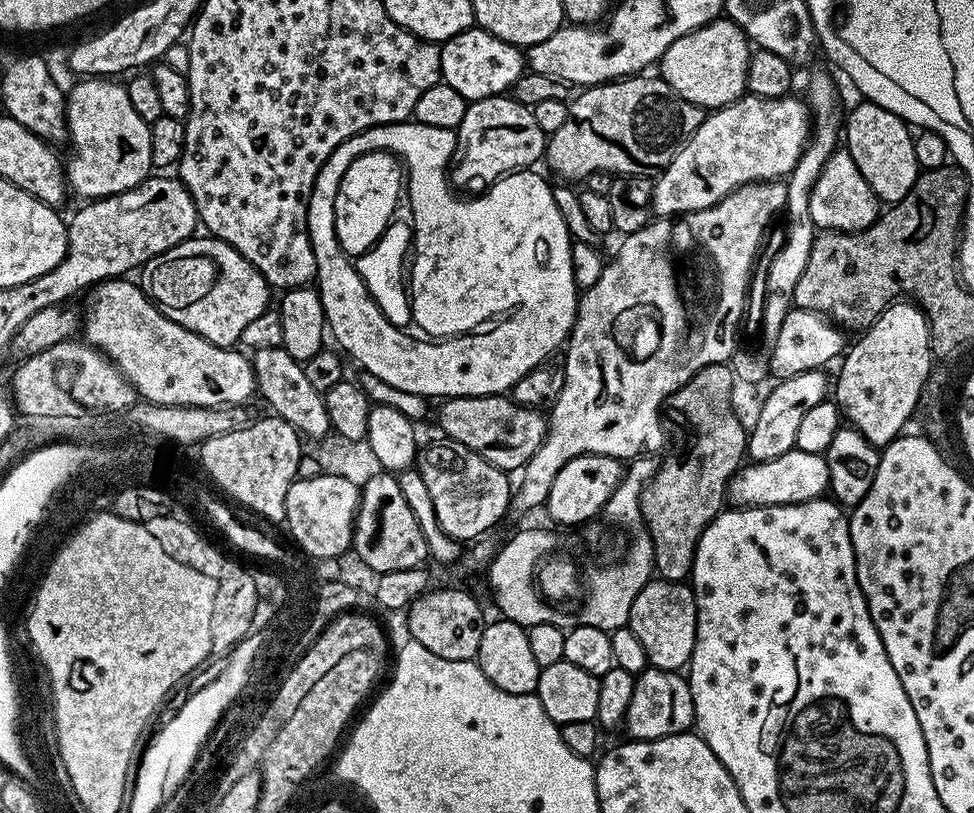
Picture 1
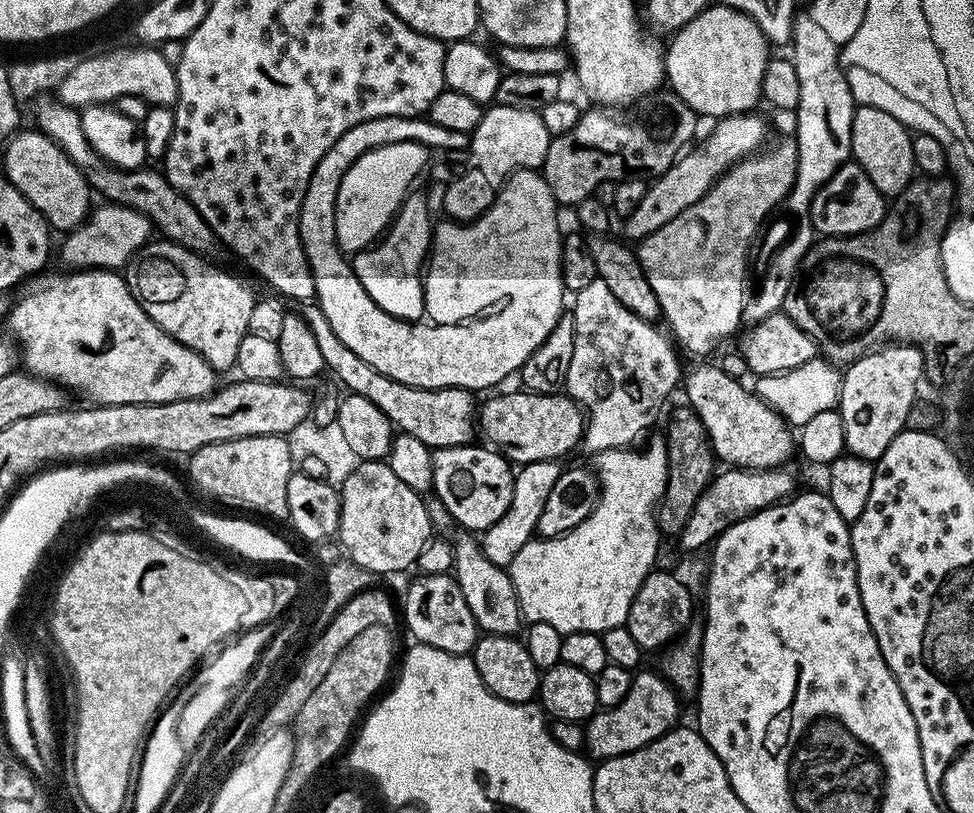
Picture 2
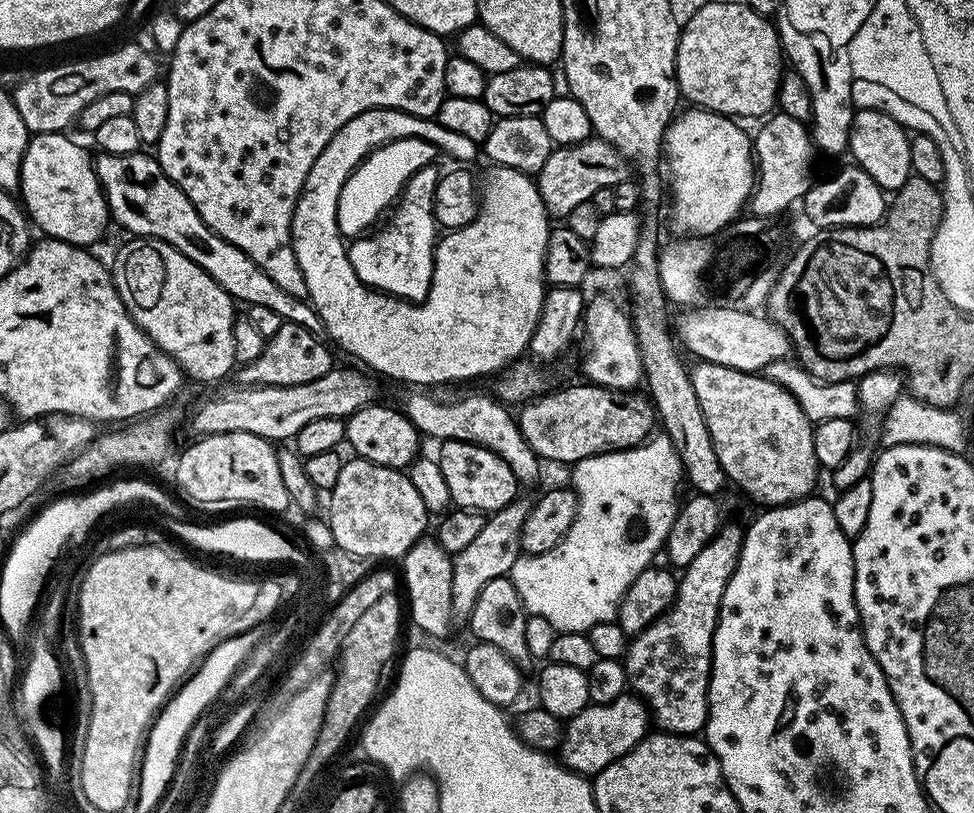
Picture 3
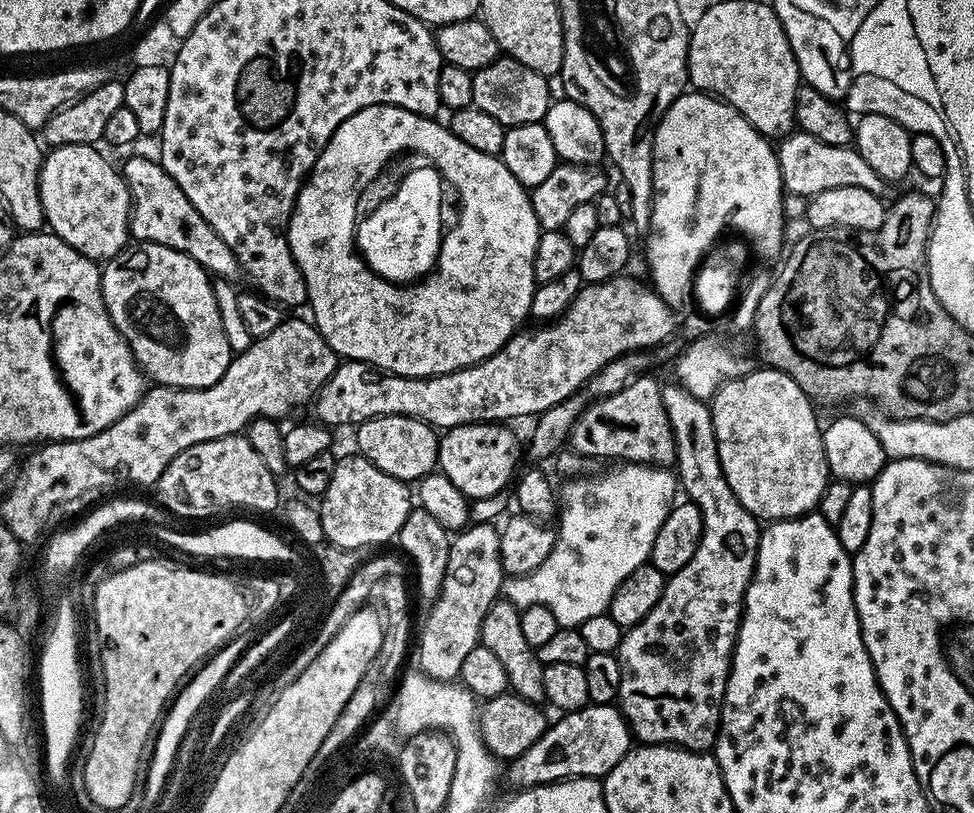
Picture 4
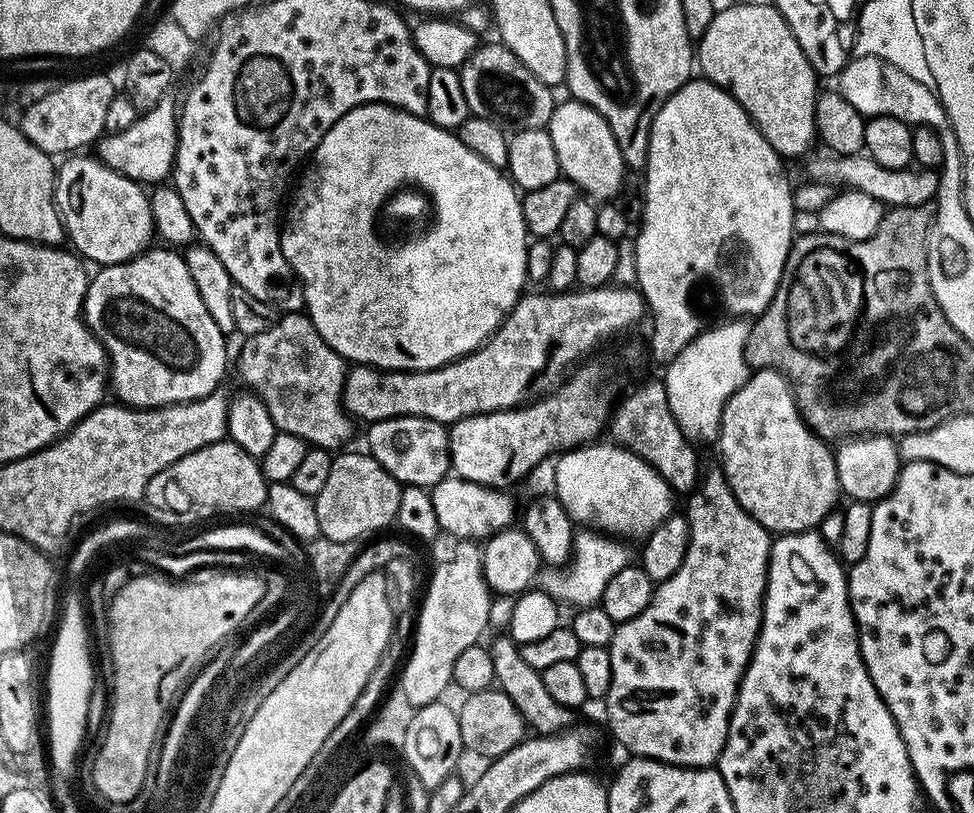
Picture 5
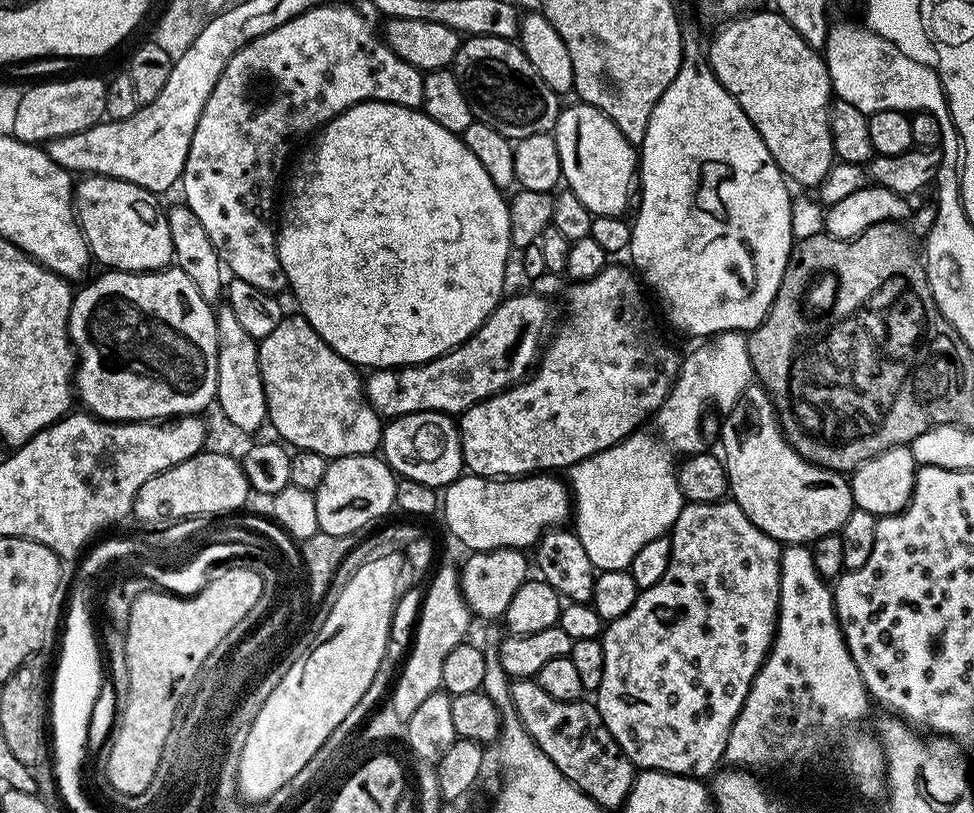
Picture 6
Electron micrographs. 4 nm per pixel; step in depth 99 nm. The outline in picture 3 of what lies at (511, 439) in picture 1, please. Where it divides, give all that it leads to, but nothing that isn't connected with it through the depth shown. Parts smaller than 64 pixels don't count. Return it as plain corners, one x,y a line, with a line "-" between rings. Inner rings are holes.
579,383
560,388
557,392
545,391
544,395
529,400
519,409
520,432
530,450
541,461
557,460
560,464
573,466
580,459
592,455
633,448
653,435
658,417
647,395
636,396
640,394
632,390
613,390
600,388
597,384

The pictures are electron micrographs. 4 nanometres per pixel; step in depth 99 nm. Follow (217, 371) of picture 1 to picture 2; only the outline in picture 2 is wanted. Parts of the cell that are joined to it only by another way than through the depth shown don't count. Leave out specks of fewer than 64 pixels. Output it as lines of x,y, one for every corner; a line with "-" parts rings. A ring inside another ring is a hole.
89,268
87,270
68,270
65,276
39,277
40,285
32,288
17,304
13,303
6,313
8,328
12,331
11,339
18,345
22,353
22,364
33,376
39,376
42,380
50,380
53,384
60,385
65,390
73,388
84,396
89,396
89,401
97,405
102,404
165,404
171,400
189,400
199,396
209,396
218,387
218,373
211,368
194,350
179,344
173,336
166,334
154,321
142,310
142,306
134,298
134,294
128,288
128,281
119,271
106,268

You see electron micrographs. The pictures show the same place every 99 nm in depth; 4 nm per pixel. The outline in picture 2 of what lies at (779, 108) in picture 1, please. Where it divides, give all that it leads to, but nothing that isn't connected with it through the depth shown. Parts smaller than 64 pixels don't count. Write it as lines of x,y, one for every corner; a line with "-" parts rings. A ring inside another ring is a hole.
741,114
717,119
716,129
705,138
701,148
693,147
685,151
676,163
670,166
670,170
653,179
642,202
638,202
636,209
623,221
624,232
629,236
627,239
633,240
632,242
645,240
650,234
666,226
670,218
678,218
682,210
694,206
694,202
701,200
729,168
739,164
744,157
753,155
765,143
764,120
756,115

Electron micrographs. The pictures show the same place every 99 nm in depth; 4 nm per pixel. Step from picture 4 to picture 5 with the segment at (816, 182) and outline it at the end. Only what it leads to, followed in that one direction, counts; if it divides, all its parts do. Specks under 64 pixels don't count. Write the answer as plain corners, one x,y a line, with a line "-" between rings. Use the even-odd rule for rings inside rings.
823,154
816,156
808,164
809,181
843,186
845,189
870,194
870,198
878,198
878,202
889,209
905,208
906,206
922,206
933,203
940,191
940,172
931,168
920,168
912,172
911,167
890,170
890,166
878,166
874,158
866,154
858,156
833,156

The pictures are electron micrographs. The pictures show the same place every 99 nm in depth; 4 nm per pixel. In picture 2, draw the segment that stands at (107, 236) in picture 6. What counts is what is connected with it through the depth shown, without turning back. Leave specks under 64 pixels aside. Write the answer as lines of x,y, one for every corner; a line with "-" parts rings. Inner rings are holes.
39,130
17,131
3,145
3,175
14,187
40,211
48,221
49,229
67,234
88,217
90,203
88,179
81,174
74,161
60,149
49,136

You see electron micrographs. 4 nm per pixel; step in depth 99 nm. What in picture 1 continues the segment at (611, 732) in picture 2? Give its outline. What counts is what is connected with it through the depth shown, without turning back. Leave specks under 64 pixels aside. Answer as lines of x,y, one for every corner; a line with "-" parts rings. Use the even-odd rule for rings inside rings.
649,666
636,676
636,689
624,716
623,727
628,728
627,735
633,740
657,740
689,731
695,718
694,698
687,679
680,672
667,672

